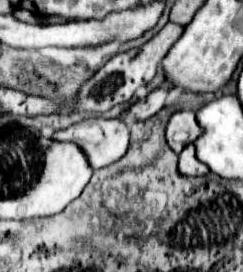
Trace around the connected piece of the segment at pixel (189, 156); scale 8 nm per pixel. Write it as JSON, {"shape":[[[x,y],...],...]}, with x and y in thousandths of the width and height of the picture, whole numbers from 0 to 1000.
{"shape":[[[774,533],[774,540],[741,563],[733,621],[741,621],[749,643],[774,643],[774,651],[823,651],[823,643],[864,636],[864,621],[856,621],[840,599],[823,599],[823,592],[807,585],[798,533]]]}

